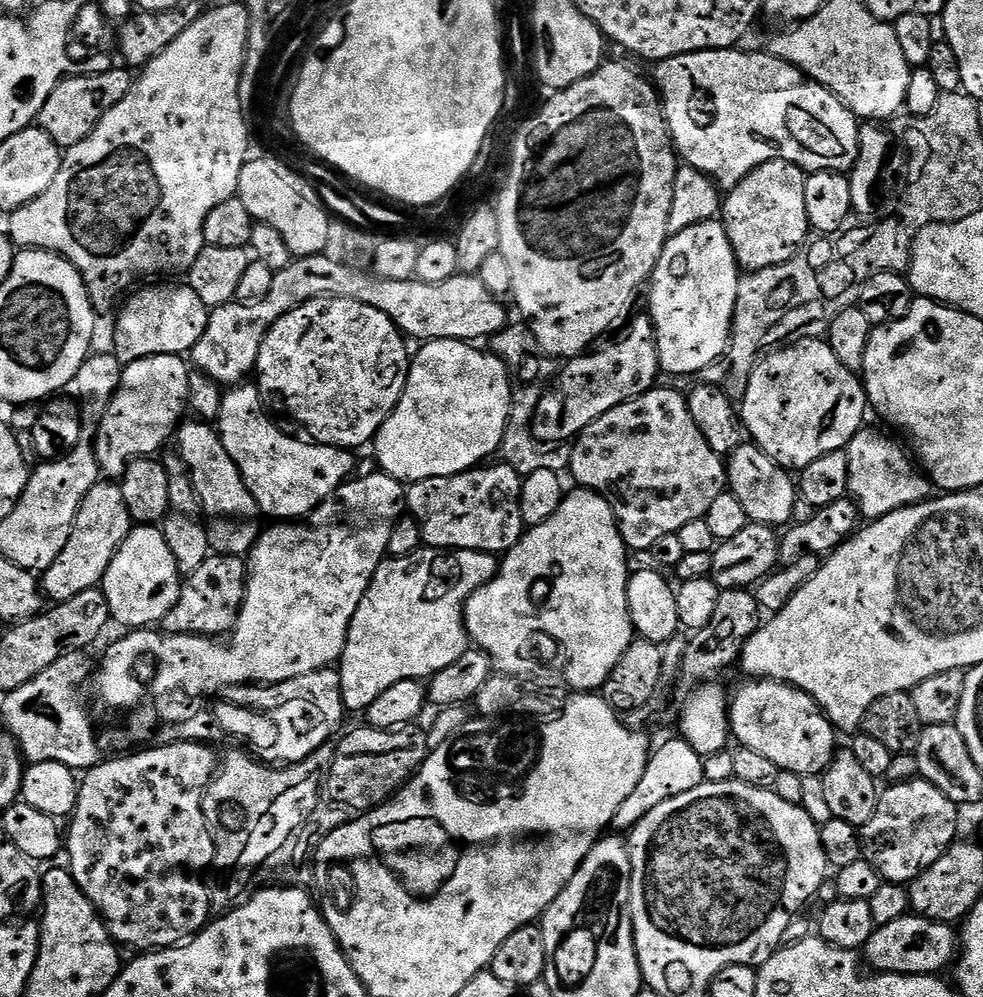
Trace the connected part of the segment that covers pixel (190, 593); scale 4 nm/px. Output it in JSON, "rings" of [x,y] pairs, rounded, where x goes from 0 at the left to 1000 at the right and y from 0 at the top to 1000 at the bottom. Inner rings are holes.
{"rings":[[[213,557],[203,570],[189,578],[183,587],[183,603],[169,616],[165,630],[171,636],[198,636],[227,639],[235,635],[244,619],[250,593],[250,566],[242,558]]]}

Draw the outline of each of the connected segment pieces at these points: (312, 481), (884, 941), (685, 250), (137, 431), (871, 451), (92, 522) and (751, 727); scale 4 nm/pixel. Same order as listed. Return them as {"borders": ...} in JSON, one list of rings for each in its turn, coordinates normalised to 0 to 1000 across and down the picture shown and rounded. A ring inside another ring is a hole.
{"borders":[[[[259,384],[233,388],[228,393],[222,432],[230,447],[230,455],[238,459],[266,515],[270,519],[278,518],[276,521],[281,524],[301,524],[313,519],[359,476],[359,454],[349,449],[337,449],[334,445],[312,445],[309,441],[292,437],[269,414],[268,404],[270,402]]],[[[925,917],[914,921],[914,925],[892,931],[885,945],[879,947],[877,959],[887,966],[886,974],[891,977],[908,975],[919,979],[951,979],[974,962],[975,935],[969,928]]],[[[731,220],[719,221],[710,227],[702,227],[702,231],[694,231],[694,235],[681,237],[658,290],[658,312],[662,316],[663,326],[667,328],[667,350],[672,374],[704,377],[715,369],[723,370],[723,365],[740,354],[745,340],[745,320],[749,314],[754,276],[755,270],[749,263],[743,239]]],[[[146,355],[123,372],[122,386],[96,442],[102,472],[107,478],[125,477],[137,461],[158,458],[159,452],[176,440],[189,413],[192,372],[192,362],[183,355]]],[[[886,427],[876,429],[863,444],[861,450],[865,463],[863,497],[871,505],[880,523],[895,522],[901,516],[909,516],[909,512],[937,506],[949,496],[948,482],[937,472],[933,462],[925,456],[921,446],[917,445],[910,445],[905,438],[890,433]]],[[[103,483],[95,487],[92,495],[83,499],[71,544],[67,544],[63,556],[59,556],[59,560],[55,560],[53,567],[43,576],[46,599],[50,603],[60,604],[75,600],[75,596],[83,596],[83,592],[99,589],[105,583],[116,556],[134,535],[135,529],[132,512],[128,512],[128,503],[124,501],[121,484]]],[[[765,680],[757,685],[761,686],[743,698],[743,734],[748,745],[785,761],[798,776],[817,780],[841,774],[852,753],[852,734],[830,707],[830,701],[791,682]]]]}

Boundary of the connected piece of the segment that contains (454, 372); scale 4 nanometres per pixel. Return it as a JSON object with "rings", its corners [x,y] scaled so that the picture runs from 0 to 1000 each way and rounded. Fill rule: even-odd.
{"rings":[[[437,341],[430,346],[431,349],[427,354],[418,358],[415,367],[415,382],[411,388],[409,399],[405,403],[405,407],[397,415],[397,419],[393,419],[393,423],[385,431],[380,442],[380,450],[383,449],[383,461],[386,472],[399,477],[402,481],[408,483],[422,483],[432,481],[433,479],[454,479],[462,475],[470,475],[476,473],[479,469],[491,466],[495,457],[504,458],[509,452],[509,445],[512,443],[513,432],[516,429],[517,420],[521,409],[521,380],[517,377],[517,368],[515,368],[507,358],[501,356],[499,352],[490,350],[480,343],[470,341]]]}

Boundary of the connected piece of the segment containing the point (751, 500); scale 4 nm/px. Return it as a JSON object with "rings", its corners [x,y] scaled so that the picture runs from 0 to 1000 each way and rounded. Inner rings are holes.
{"rings":[[[758,443],[740,458],[740,488],[755,504],[762,523],[766,526],[777,526],[780,530],[792,531],[793,526],[806,526],[806,513],[812,501],[812,485],[804,478],[803,470],[796,469],[787,463],[770,445]]]}

